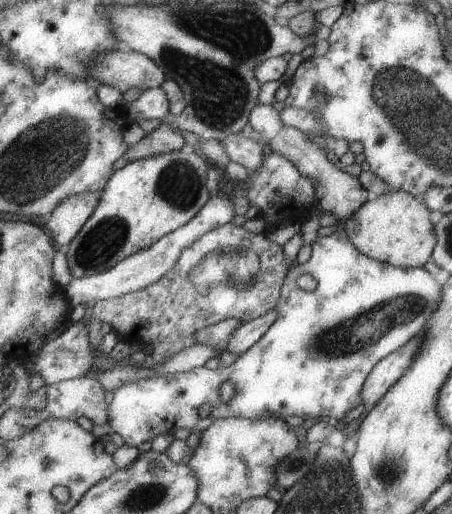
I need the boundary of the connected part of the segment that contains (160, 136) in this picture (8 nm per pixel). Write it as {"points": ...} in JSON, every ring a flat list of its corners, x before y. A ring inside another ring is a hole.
{"points":[[164,124,152,133,146,134,140,143,130,147,124,154,129,162,151,158,166,152,181,150,186,146,181,131,172,129,168,124]]}

